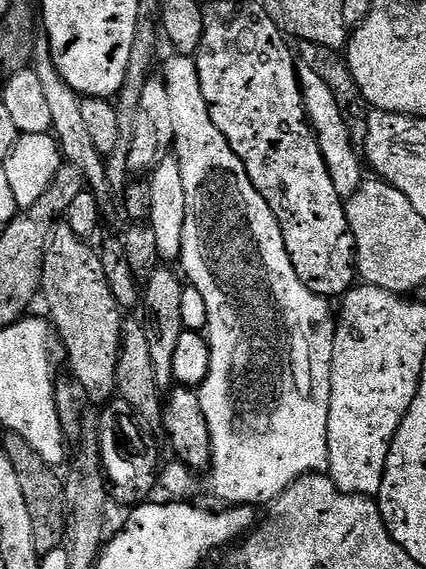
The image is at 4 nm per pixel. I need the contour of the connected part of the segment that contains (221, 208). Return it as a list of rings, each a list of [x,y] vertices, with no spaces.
[[[172,56],[172,59],[164,66],[162,77],[165,82],[167,95],[170,96],[170,113],[173,120],[174,132],[174,156],[178,160],[178,168],[182,170],[182,189],[186,192],[186,222],[182,224],[182,252],[178,259],[179,265],[184,265],[182,269],[183,277],[186,279],[187,285],[198,288],[198,293],[202,296],[202,300],[206,300],[206,339],[209,348],[209,370],[206,372],[205,380],[198,387],[200,395],[200,403],[202,404],[202,416],[206,416],[206,428],[210,432],[210,444],[212,445],[212,461],[210,463],[210,471],[212,475],[208,478],[208,486],[212,489],[212,494],[216,498],[221,498],[224,504],[235,504],[238,506],[251,506],[253,508],[267,507],[275,502],[278,496],[282,496],[282,492],[286,492],[286,488],[290,488],[290,484],[294,484],[304,474],[314,474],[324,472],[328,469],[328,417],[330,416],[330,372],[332,371],[332,357],[334,356],[334,336],[336,335],[336,320],[334,310],[330,307],[329,299],[310,292],[310,288],[306,288],[306,284],[302,284],[302,280],[298,276],[298,272],[294,272],[294,264],[290,260],[290,256],[286,252],[286,244],[282,236],[282,228],[278,224],[278,220],[274,216],[274,212],[270,212],[270,204],[266,204],[266,200],[262,200],[262,196],[254,188],[254,184],[250,180],[250,176],[246,172],[246,168],[242,164],[242,160],[238,160],[238,156],[230,148],[230,144],[226,140],[226,136],[222,136],[222,132],[218,132],[218,128],[214,128],[214,120],[210,120],[210,108],[206,108],[206,96],[202,96],[202,84],[198,80],[198,68],[196,67],[195,57]]]

